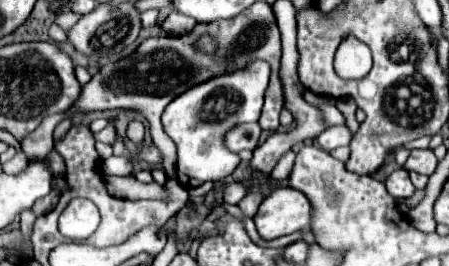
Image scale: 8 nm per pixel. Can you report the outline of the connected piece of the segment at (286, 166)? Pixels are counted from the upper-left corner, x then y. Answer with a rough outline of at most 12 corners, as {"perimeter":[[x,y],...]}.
{"perimeter":[[286,152],[272,170],[272,178],[288,180],[296,154]]}

